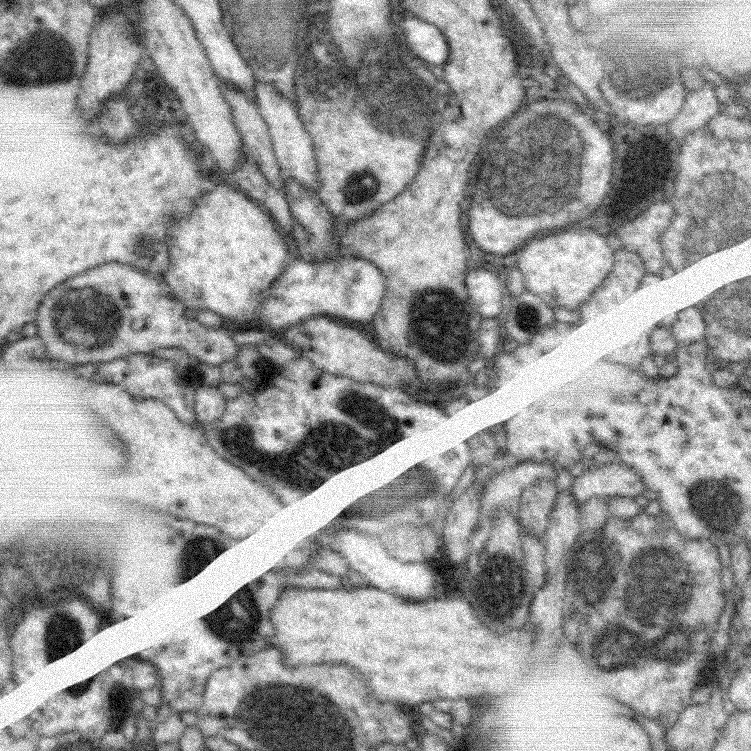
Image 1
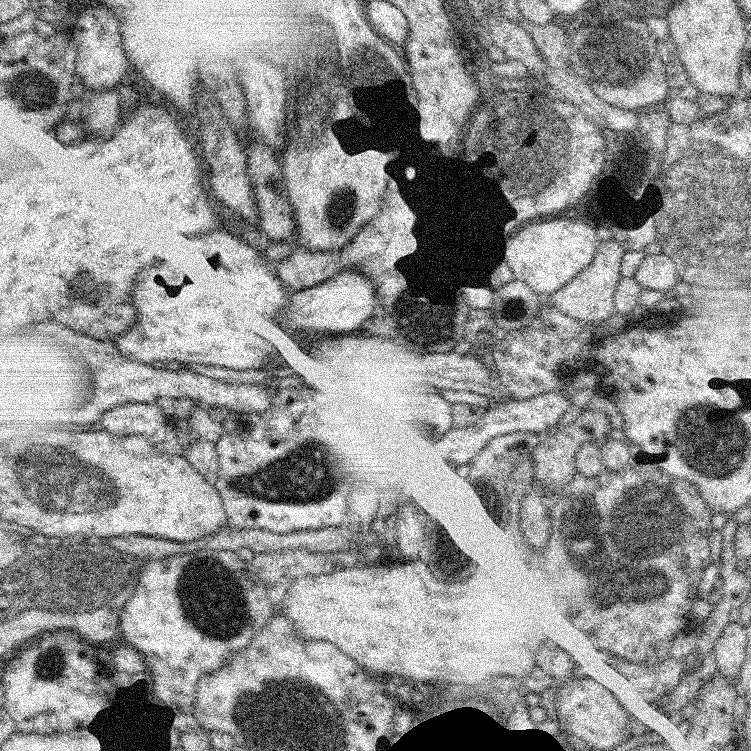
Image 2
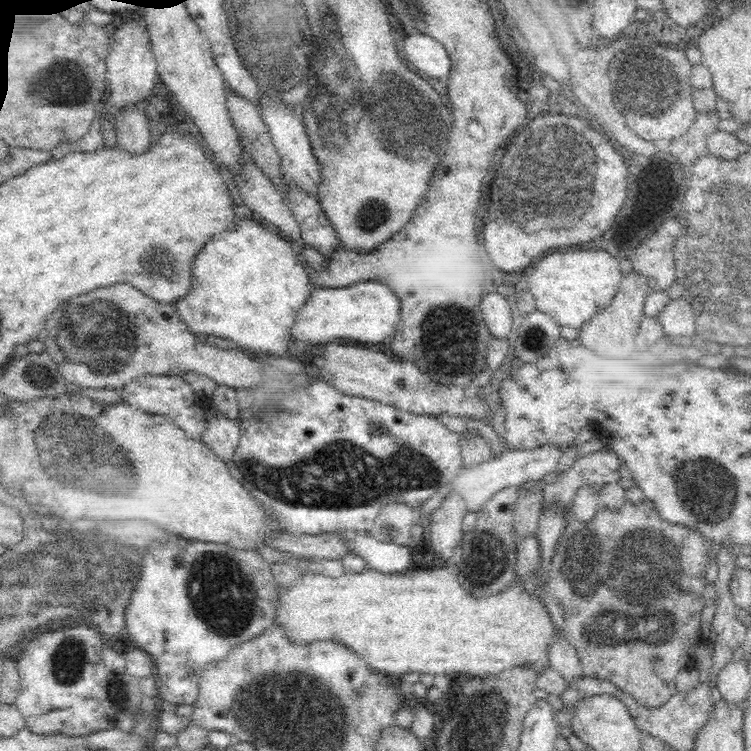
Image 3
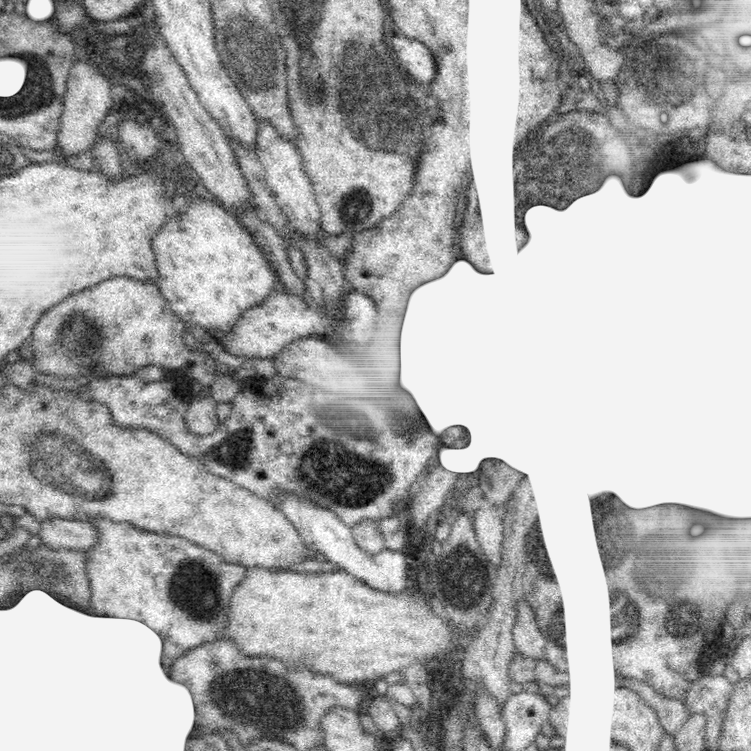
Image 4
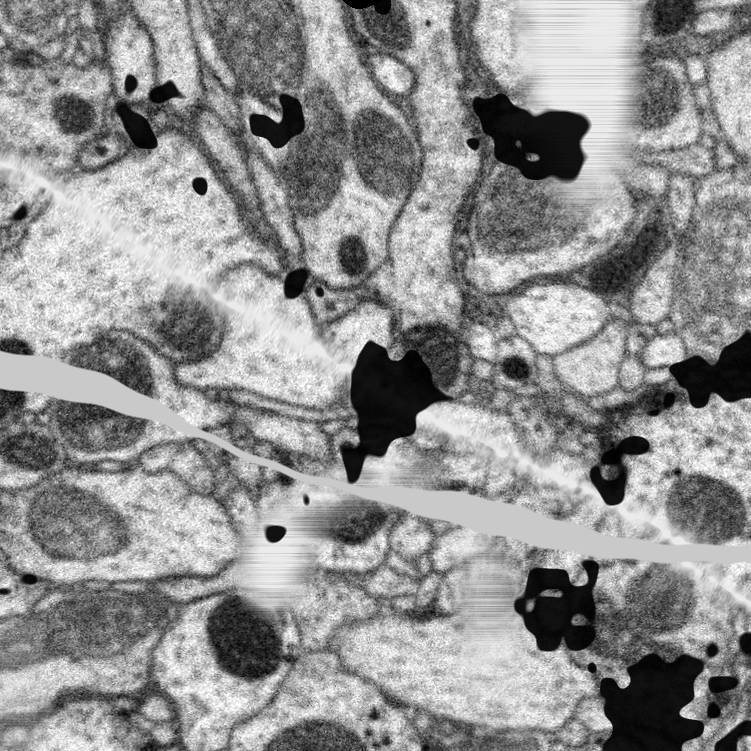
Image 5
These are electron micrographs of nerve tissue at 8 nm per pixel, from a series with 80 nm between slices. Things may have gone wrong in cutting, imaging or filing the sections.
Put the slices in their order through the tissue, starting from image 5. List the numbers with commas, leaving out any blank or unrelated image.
5, 2, 3, 1, 4

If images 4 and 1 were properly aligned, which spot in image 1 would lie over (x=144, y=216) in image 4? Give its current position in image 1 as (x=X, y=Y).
(x=149, y=193)

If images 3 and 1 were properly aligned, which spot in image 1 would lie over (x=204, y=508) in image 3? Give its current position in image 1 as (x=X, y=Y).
(x=193, y=490)

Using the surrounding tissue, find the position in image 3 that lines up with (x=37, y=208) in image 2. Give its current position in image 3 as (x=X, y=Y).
(x=108, y=183)

